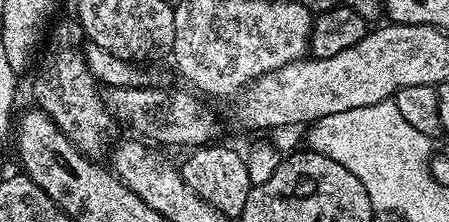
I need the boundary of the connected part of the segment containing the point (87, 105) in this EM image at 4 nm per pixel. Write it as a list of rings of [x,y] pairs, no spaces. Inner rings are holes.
[[[71,18],[64,24],[59,24],[56,28],[55,26],[56,24],[49,32],[51,45],[47,48],[47,61],[35,76],[35,100],[39,103],[36,104],[38,111],[43,112],[63,131],[65,138],[69,138],[69,142],[73,142],[77,150],[92,158],[99,158],[103,151],[108,151],[112,143],[111,135],[115,132],[117,121],[106,109],[100,85],[92,76],[87,57],[81,51],[81,45],[85,40],[82,26]]]

